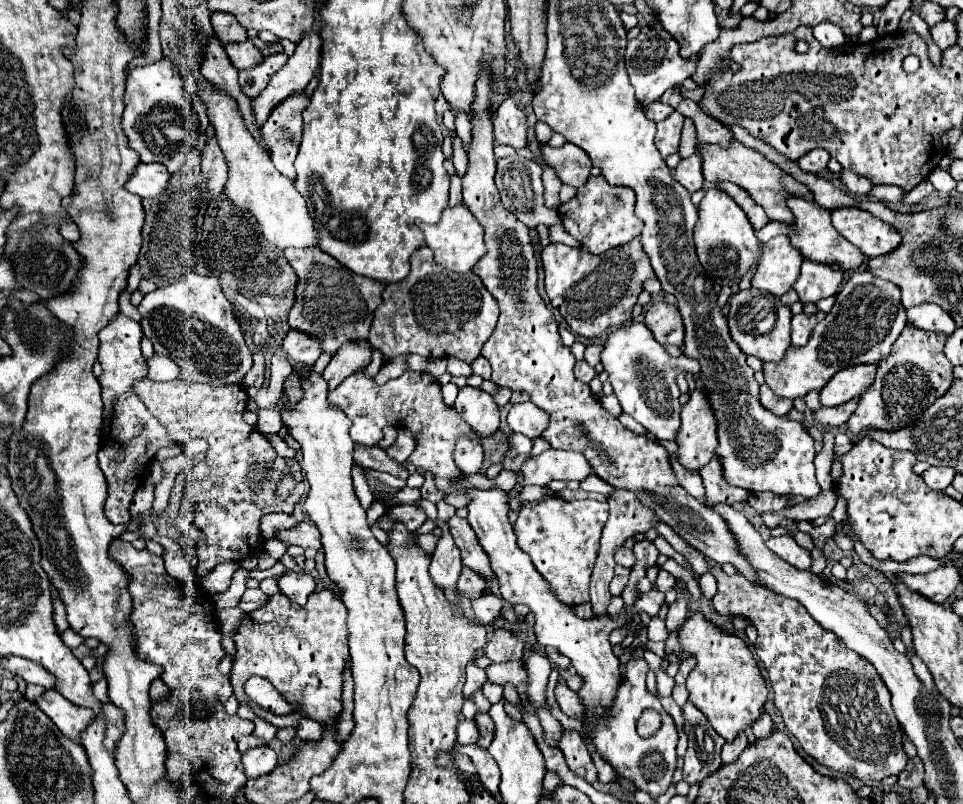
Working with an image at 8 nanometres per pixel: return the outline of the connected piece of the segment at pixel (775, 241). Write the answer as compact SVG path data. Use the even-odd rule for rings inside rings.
M787 236L771 238L765 248L757 272L751 280L753 288L765 290L775 296L783 296L797 280L803 264L801 252L789 244Z

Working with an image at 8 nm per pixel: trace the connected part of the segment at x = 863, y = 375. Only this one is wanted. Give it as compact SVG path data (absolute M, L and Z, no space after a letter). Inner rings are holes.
M865 364L865 366L853 366L837 372L833 380L823 388L821 392L821 404L823 406L839 406L845 404L857 396L861 396L875 378L875 366Z

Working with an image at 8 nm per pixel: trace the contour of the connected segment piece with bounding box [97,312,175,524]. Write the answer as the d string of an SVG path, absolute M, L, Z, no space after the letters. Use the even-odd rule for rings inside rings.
M117 314L105 330L99 332L99 362L103 364L105 374L99 378L101 384L101 396L103 396L103 436L101 438L103 448L99 450L99 466L107 478L107 500L105 500L105 516L113 524L127 524L131 520L129 516L129 504L131 498L139 486L139 478L149 470L149 464L153 456L165 448L173 446L175 442L167 436L165 428L159 424L159 420L153 420L151 412L141 404L139 396L133 392L133 384L137 380L147 378L147 362L141 356L141 326L133 318L125 314Z

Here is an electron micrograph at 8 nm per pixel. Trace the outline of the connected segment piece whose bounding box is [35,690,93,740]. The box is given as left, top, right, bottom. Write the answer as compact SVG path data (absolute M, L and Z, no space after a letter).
M45 690L35 702L53 720L53 724L63 732L63 736L71 740L79 740L81 732L87 728L85 724L89 724L93 718L91 710L71 704L57 690Z

